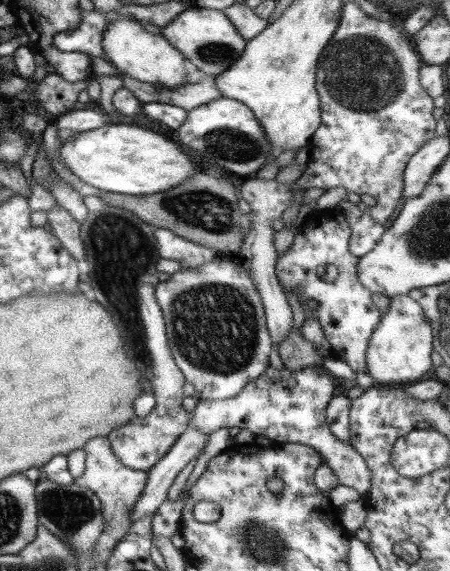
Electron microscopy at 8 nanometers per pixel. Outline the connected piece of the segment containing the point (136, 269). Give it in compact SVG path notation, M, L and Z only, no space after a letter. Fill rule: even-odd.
M107 206L94 213L88 211L85 220L80 224L79 236L83 241L83 250L85 250L84 260L89 266L87 282L94 292L93 298L111 315L114 327L122 341L122 351L127 360L131 361L140 378L149 382L151 394L155 400L147 416L134 416L125 424L112 428L106 437L109 439L113 454L124 467L147 472L169 448L172 448L177 437L188 427L189 416L189 413L181 406L184 398L182 390L184 376L174 363L167 346L163 315L153 298L155 285L159 282L156 265L160 260L155 244L154 228L137 218L132 212Z

